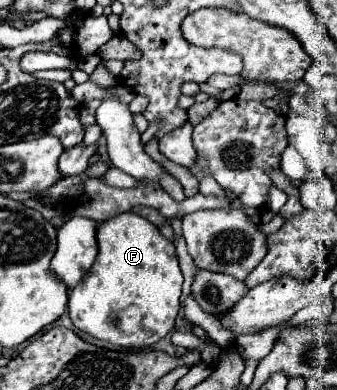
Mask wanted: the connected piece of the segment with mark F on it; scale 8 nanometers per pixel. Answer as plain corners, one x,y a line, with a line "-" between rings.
123,212
109,220
103,220
97,226
97,244
99,254
91,270
85,274
83,282
79,282
69,292
69,316
75,328
111,342
115,346
123,348
143,348
151,346
163,336
167,336
175,324
175,318
179,314
179,296
181,296
181,284
183,274
179,268
179,260
175,254
175,246
171,240
167,240
157,226
153,226
147,218

